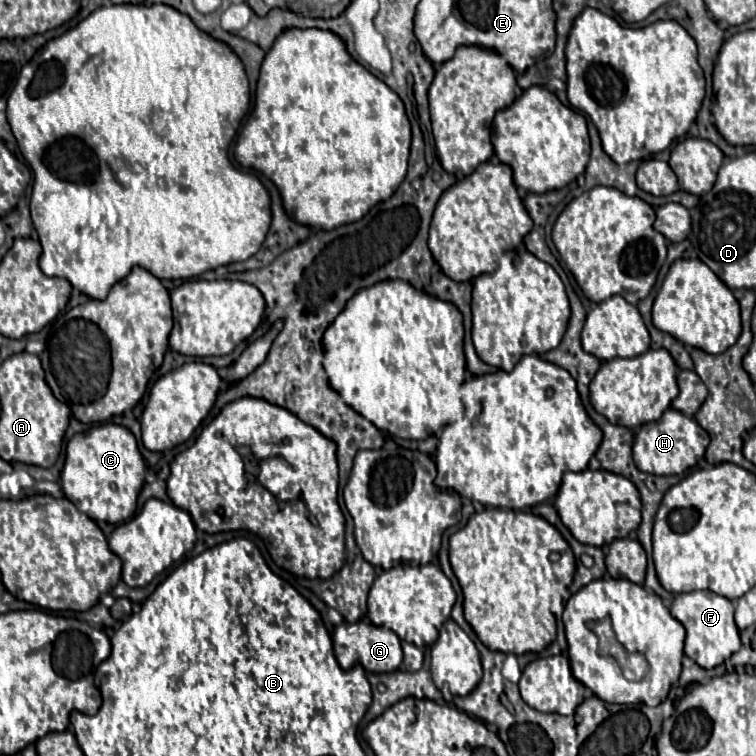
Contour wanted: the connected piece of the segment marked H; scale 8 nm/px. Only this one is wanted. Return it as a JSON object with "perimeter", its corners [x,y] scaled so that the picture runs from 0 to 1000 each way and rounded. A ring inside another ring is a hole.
{"perimeter":[[[884,540],[873,550],[873,556],[865,556],[847,566],[847,571],[841,574],[841,582],[839,582],[836,601],[839,601],[841,616],[849,624],[868,627],[868,630],[892,630],[892,627],[902,627],[910,619],[921,616],[921,611],[931,603],[937,585],[939,585],[937,574],[926,566],[926,561],[918,553],[902,548],[892,540]]]}

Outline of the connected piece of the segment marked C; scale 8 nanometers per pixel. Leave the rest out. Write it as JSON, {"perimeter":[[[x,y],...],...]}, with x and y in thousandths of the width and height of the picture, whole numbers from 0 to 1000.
{"perimeter":[[[130,561],[116,571],[101,574],[87,590],[87,611],[79,630],[85,656],[122,688],[146,693],[167,690],[177,675],[190,643],[193,614],[185,603],[177,574],[153,561]]]}

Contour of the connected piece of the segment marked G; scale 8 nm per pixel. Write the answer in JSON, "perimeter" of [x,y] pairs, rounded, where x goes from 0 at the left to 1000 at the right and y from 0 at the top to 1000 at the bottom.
{"perimeter":[[[452,823],[444,833],[442,833],[442,865],[447,878],[455,886],[463,886],[468,878],[476,878],[484,889],[521,889],[529,884],[532,878],[532,854],[529,854],[529,844],[513,833],[513,831],[503,831],[495,825],[484,825],[484,823],[471,823],[471,825],[458,825]]]}

